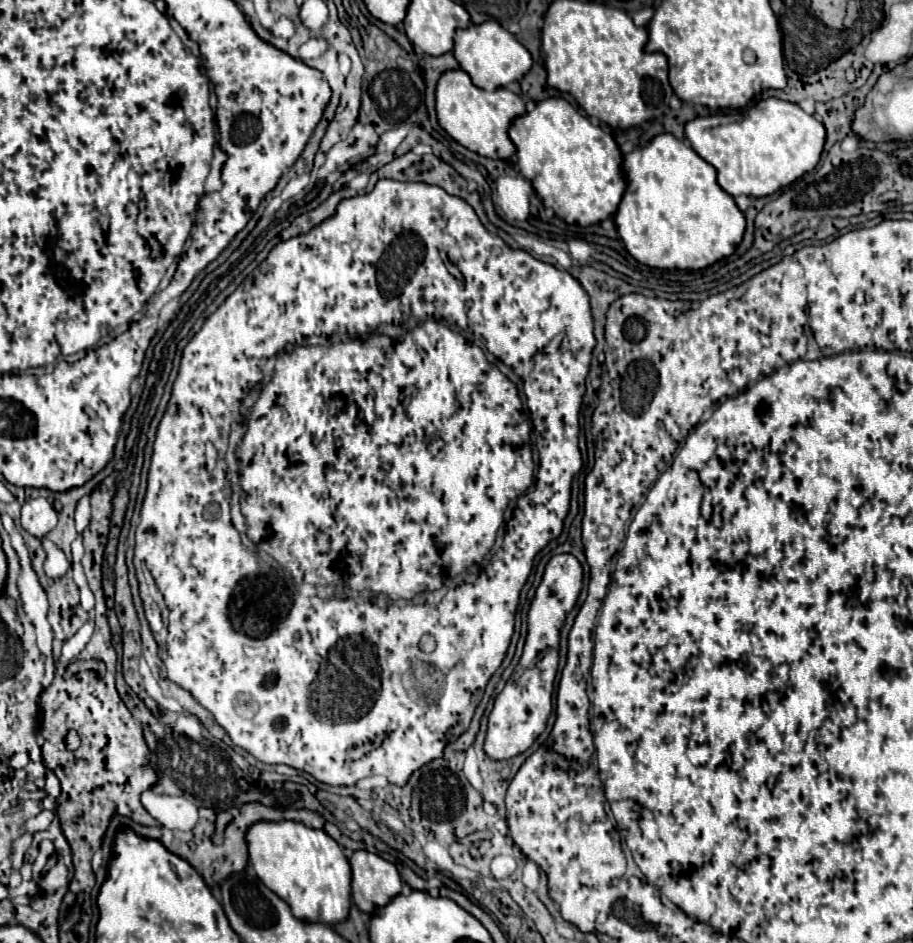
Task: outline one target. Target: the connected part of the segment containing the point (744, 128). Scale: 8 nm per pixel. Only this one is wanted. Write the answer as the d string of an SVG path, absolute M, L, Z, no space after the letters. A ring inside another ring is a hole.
M771 97L743 113L697 117L685 125L685 137L717 169L717 181L729 195L767 197L817 167L825 145L825 127L799 105Z

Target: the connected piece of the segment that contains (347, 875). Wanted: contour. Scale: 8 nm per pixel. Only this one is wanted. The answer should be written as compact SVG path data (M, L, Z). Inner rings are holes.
M259 821L249 827L247 843L249 843L249 859L257 877L275 895L287 901L287 905L291 905L295 917L299 917L301 921L323 925L337 925L347 919L351 907L351 865L343 849L325 831L317 831L295 821L279 821L279 823Z

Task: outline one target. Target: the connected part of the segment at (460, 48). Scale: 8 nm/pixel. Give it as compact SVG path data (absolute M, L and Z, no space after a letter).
M485 21L481 25L469 25L467 29L459 29L455 35L453 55L459 67L471 77L471 81L485 91L495 91L513 81L521 81L523 75L529 73L533 63L529 51L497 21Z

